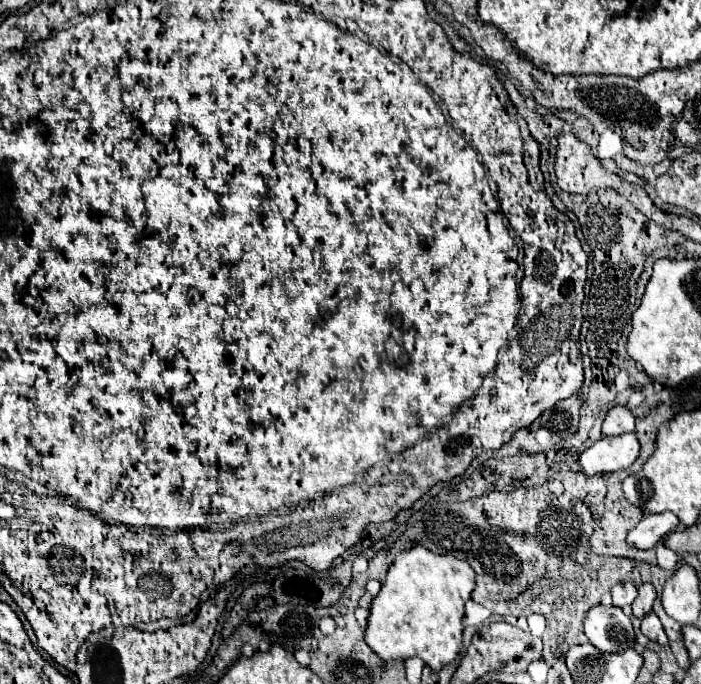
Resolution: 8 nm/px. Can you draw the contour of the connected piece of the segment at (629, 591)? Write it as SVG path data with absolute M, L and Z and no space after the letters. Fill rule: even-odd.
M617 583L611 589L611 597L613 597L615 607L631 605L635 601L635 597L637 597L637 587L633 583Z

